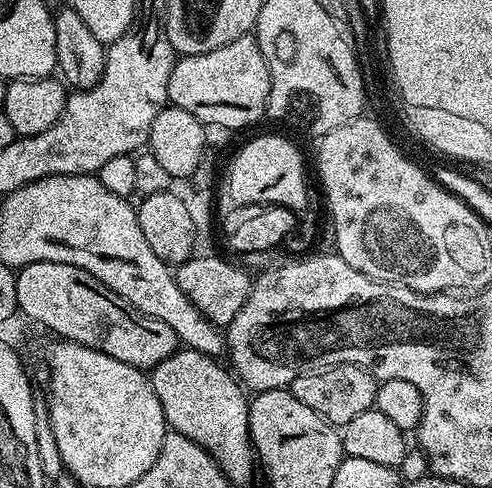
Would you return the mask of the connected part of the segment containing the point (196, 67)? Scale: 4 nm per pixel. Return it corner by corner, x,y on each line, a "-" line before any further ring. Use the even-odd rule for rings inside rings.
254,36
237,38
212,52
179,57
168,80
169,105
192,112
192,116
210,128
223,126
226,130
242,130
261,118
265,119
269,95
268,64

